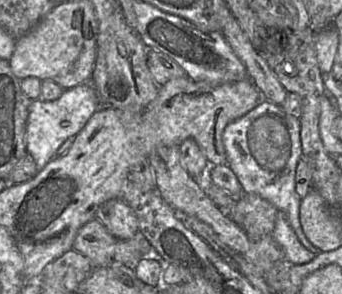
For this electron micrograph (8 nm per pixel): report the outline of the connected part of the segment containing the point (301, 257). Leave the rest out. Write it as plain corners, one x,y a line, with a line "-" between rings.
278,211
272,237
281,248
284,259
295,265
308,263
317,255
306,249
290,226
286,214

